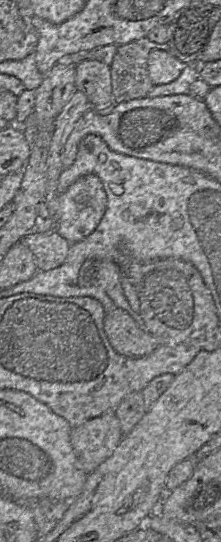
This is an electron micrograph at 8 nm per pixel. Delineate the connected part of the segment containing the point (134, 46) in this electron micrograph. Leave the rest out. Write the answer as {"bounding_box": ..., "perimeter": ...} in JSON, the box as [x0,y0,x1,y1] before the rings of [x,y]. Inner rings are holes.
{"bounding_box":[110,37,172,103],"perimeter":[[[147,37],[118,46],[110,66],[114,103],[144,98],[152,90],[148,57],[154,49],[172,53],[168,43],[159,44]]]}

